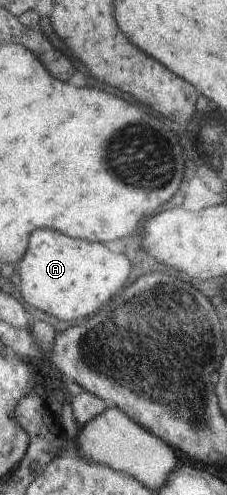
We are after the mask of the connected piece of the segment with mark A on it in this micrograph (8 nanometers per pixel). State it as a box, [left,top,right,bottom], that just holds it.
[17,230,130,322]

